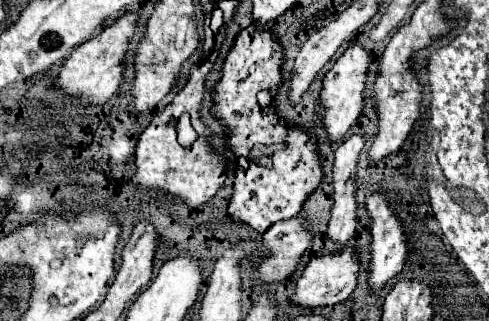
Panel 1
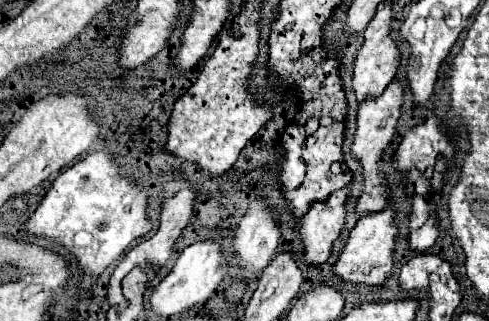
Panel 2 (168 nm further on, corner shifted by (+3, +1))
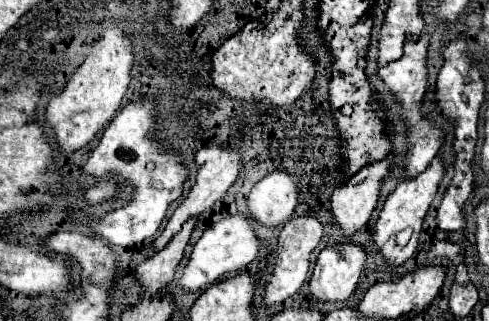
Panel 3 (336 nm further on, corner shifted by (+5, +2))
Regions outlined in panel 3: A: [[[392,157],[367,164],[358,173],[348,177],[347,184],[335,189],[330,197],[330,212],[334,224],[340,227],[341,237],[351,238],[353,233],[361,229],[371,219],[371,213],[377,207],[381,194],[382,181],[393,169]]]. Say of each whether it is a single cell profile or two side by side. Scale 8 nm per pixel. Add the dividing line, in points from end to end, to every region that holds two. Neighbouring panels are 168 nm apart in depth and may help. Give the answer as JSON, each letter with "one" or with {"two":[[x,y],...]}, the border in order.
{"A":"one"}

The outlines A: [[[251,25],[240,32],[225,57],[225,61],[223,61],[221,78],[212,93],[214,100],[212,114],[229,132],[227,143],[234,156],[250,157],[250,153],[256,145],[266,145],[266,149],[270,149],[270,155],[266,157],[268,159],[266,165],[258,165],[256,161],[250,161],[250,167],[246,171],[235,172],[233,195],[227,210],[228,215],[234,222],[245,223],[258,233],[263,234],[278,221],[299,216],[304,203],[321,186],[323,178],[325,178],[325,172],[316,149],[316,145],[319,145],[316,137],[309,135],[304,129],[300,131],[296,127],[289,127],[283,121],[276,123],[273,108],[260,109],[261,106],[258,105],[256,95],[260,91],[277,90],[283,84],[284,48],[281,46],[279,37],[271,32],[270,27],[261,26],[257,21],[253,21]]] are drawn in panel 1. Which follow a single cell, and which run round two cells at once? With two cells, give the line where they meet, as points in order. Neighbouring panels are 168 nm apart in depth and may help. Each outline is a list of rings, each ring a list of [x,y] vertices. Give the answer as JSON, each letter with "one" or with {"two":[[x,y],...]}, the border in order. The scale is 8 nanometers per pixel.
{"A":"one"}

